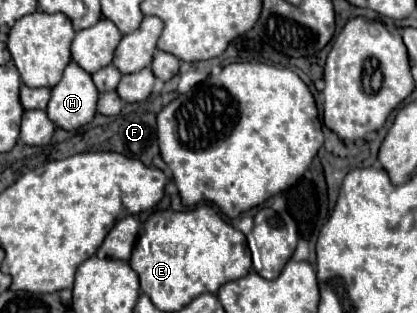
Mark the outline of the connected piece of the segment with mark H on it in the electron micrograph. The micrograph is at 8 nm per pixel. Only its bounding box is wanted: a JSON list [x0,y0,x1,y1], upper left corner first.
[47,63,99,131]

